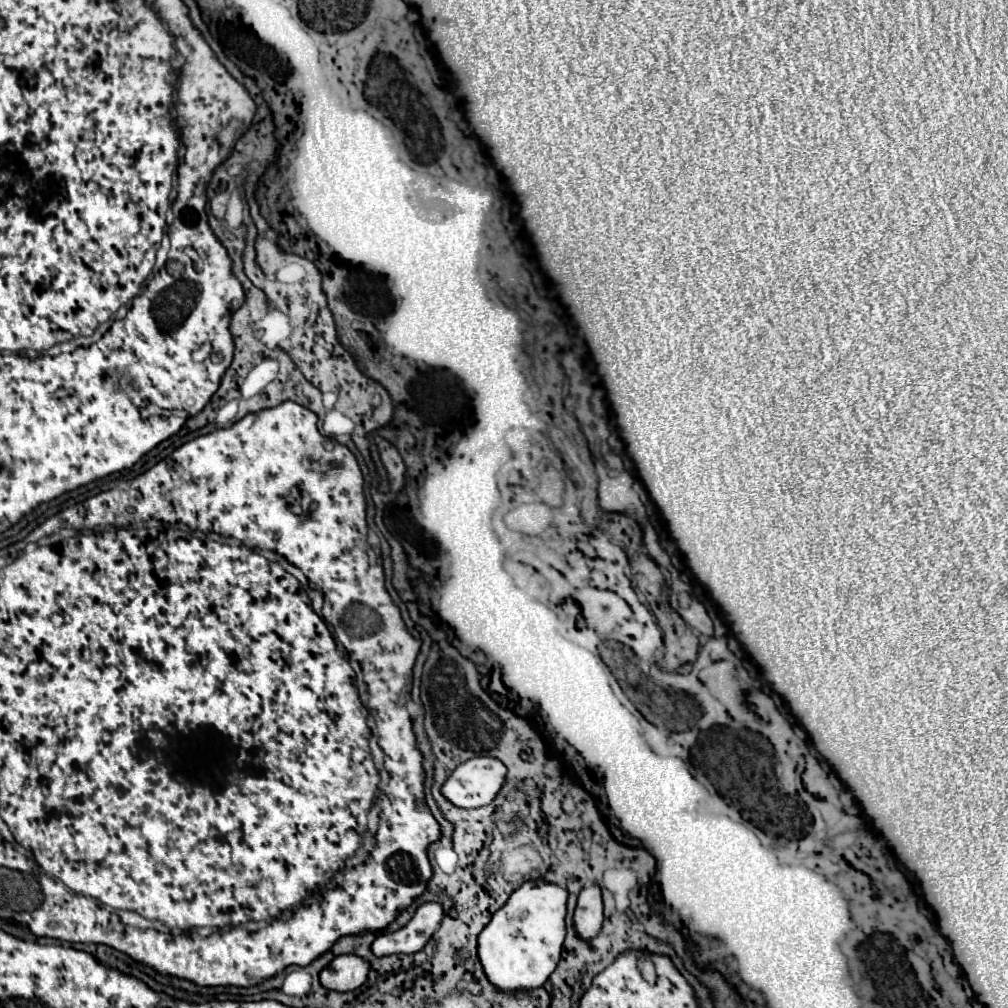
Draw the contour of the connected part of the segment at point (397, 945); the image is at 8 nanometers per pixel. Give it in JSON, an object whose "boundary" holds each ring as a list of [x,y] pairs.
{"boundary":[[[434,902],[422,904],[416,910],[414,918],[404,928],[400,928],[398,932],[392,932],[392,934],[380,934],[374,940],[376,956],[396,954],[396,952],[414,954],[414,952],[422,950],[424,944],[434,934],[434,930],[438,928],[438,924],[442,922],[442,916],[444,916],[444,912],[442,912],[440,904],[434,904]]]}

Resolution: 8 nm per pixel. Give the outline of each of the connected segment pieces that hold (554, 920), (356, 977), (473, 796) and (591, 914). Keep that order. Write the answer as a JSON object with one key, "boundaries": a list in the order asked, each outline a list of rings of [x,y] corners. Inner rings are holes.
{"boundaries":[[[[538,878],[538,880],[524,882],[518,890],[510,894],[508,902],[494,912],[490,924],[478,936],[478,956],[488,980],[498,990],[532,990],[542,986],[550,976],[550,972],[554,972],[562,954],[564,936],[566,936],[566,924],[564,924],[566,900],[568,900],[568,890],[564,886]]],[[[344,954],[334,958],[322,972],[320,972],[320,984],[328,990],[336,992],[350,992],[358,986],[362,986],[367,980],[370,965],[362,957],[352,954]]],[[[476,756],[460,764],[446,784],[442,794],[460,808],[480,808],[490,804],[506,782],[508,768],[490,756]]],[[[588,884],[578,896],[578,906],[574,912],[574,924],[582,938],[594,938],[602,928],[602,890],[598,884]]]]}

